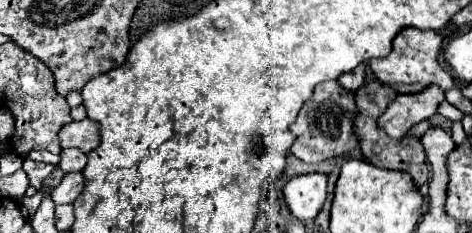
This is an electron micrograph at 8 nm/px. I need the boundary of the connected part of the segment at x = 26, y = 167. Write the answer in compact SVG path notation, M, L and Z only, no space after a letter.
M25 159L23 163L23 171L29 175L29 181L35 189L41 189L41 181L53 171L53 165L49 163L37 163L37 161L31 161L31 159Z

